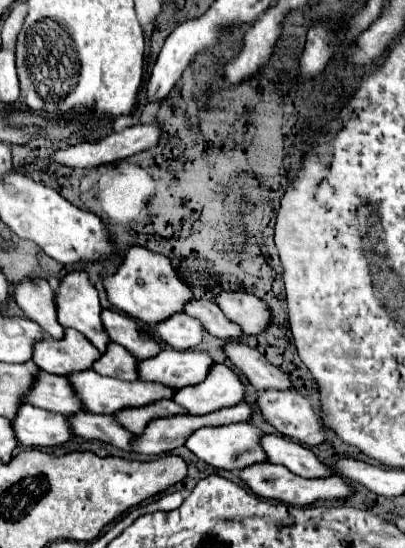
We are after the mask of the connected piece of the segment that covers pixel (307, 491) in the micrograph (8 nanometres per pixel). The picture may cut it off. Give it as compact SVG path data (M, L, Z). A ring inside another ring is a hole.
M254 463L254 467L244 467L242 471L238 471L238 475L242 483L246 483L258 497L274 499L274 501L282 501L290 505L310 505L310 503L326 501L326 499L346 499L352 493L350 485L346 485L344 479L338 475L330 475L322 479L306 479L292 473L284 465L272 465L272 463Z

